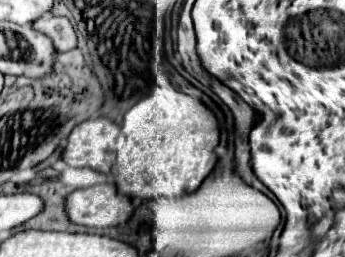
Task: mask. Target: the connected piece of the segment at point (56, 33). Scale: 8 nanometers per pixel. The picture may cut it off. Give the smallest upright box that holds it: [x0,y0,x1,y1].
[32,16,76,52]

